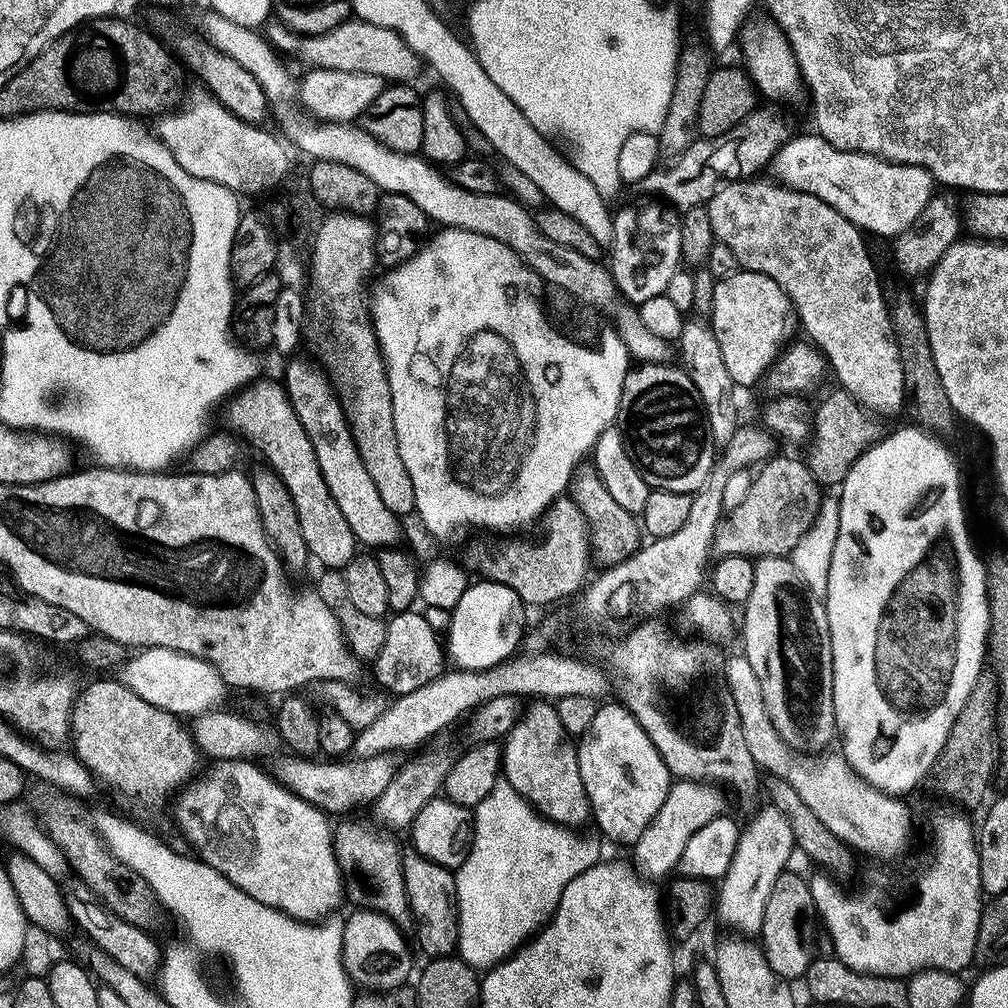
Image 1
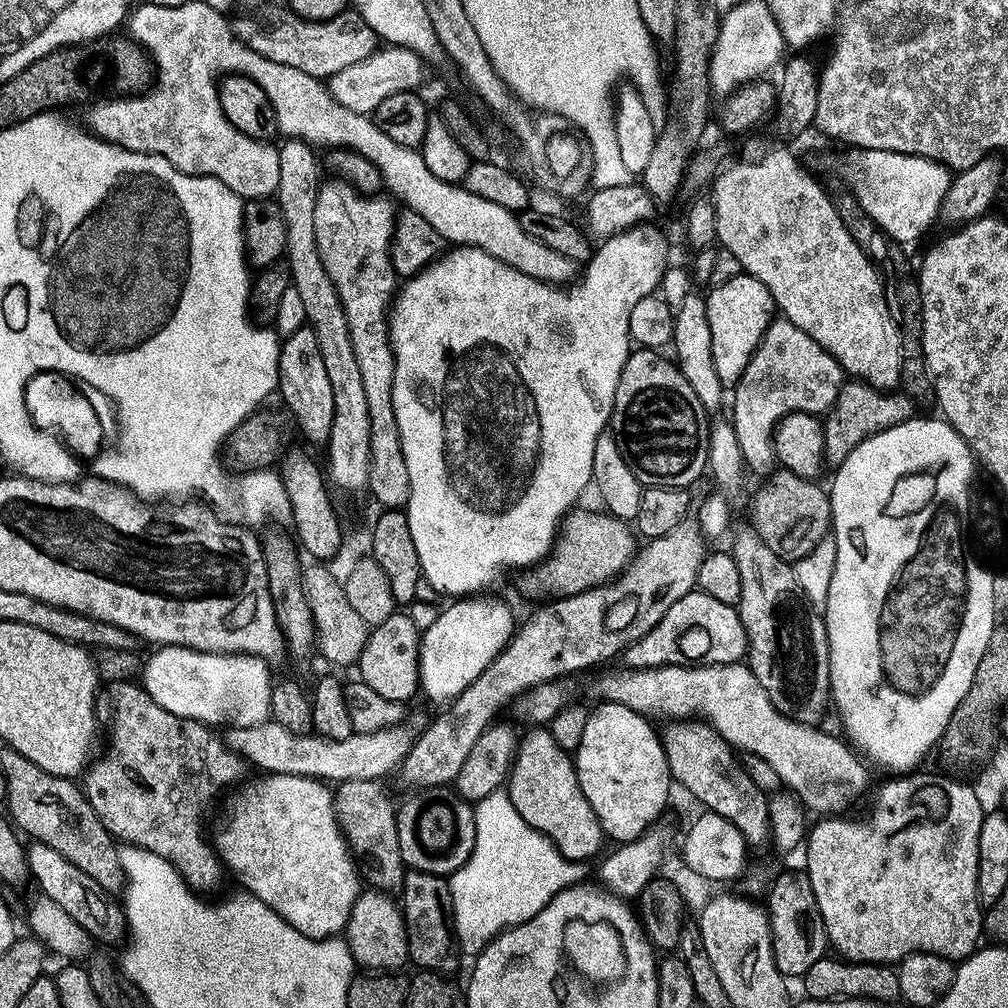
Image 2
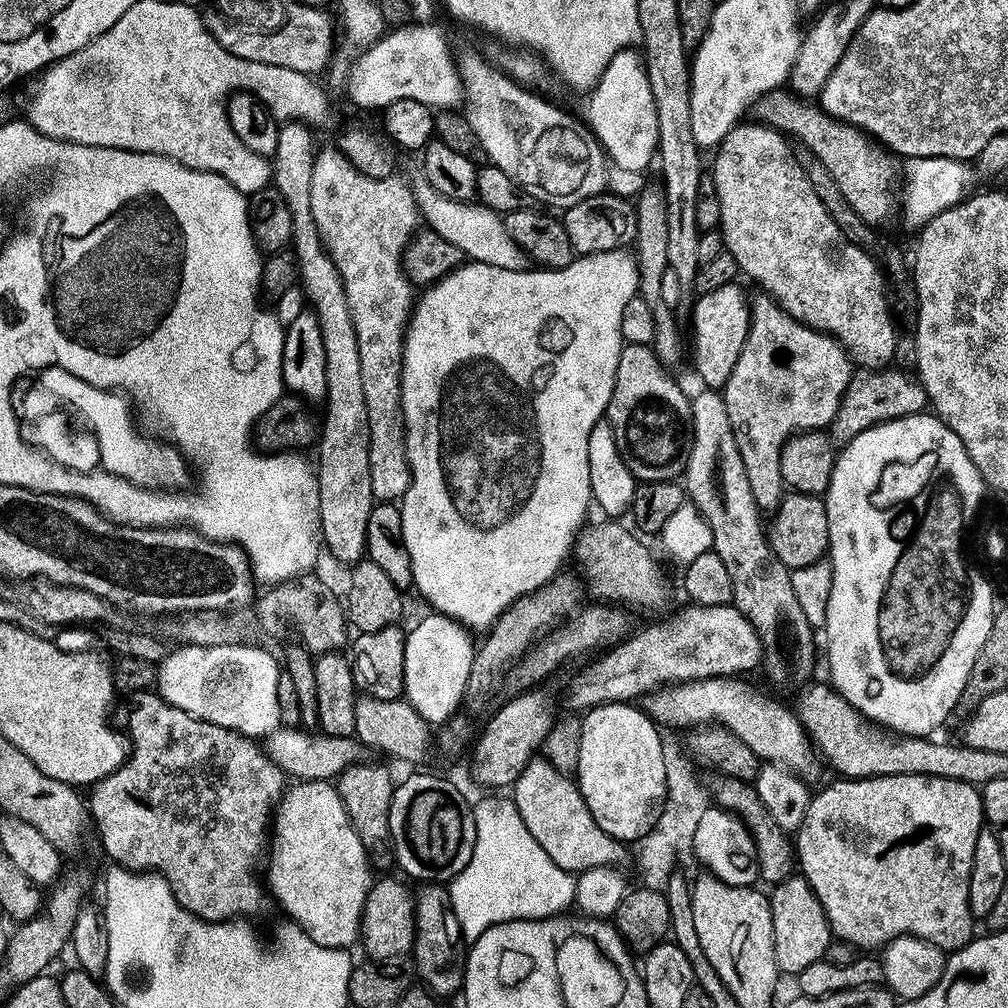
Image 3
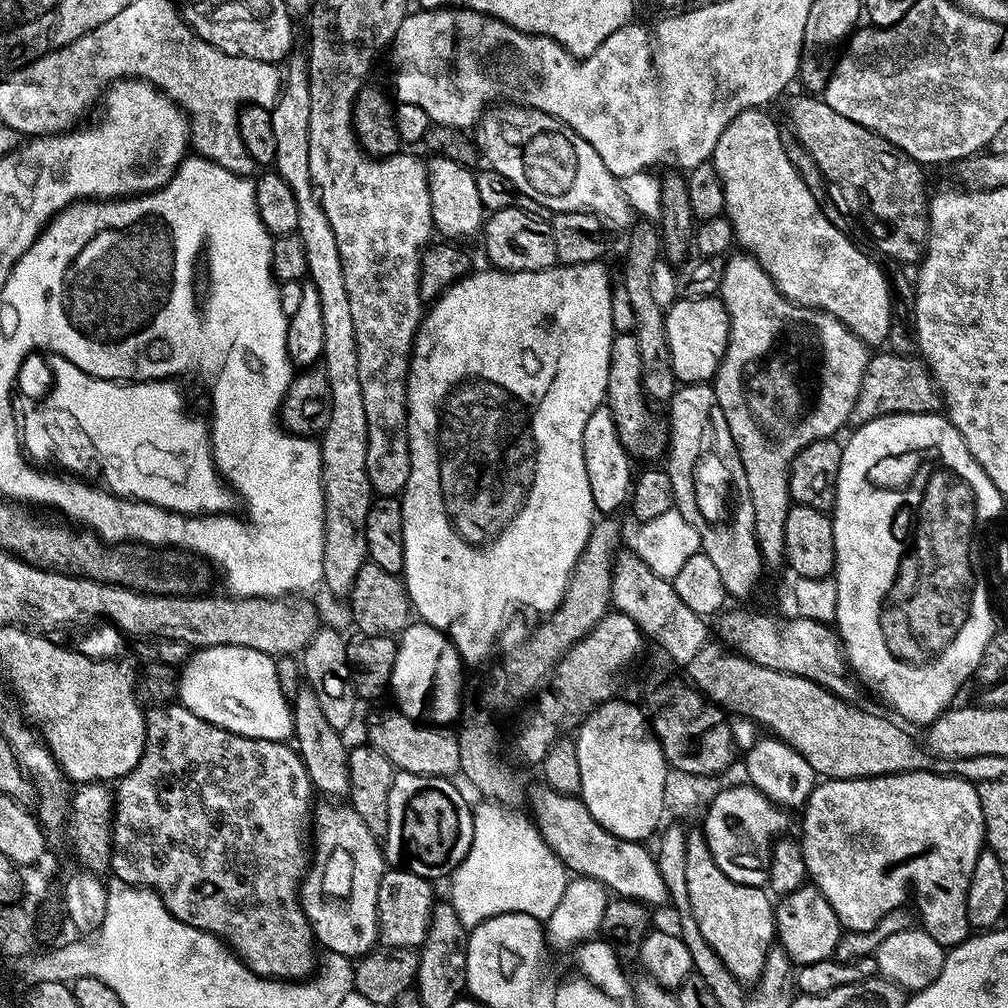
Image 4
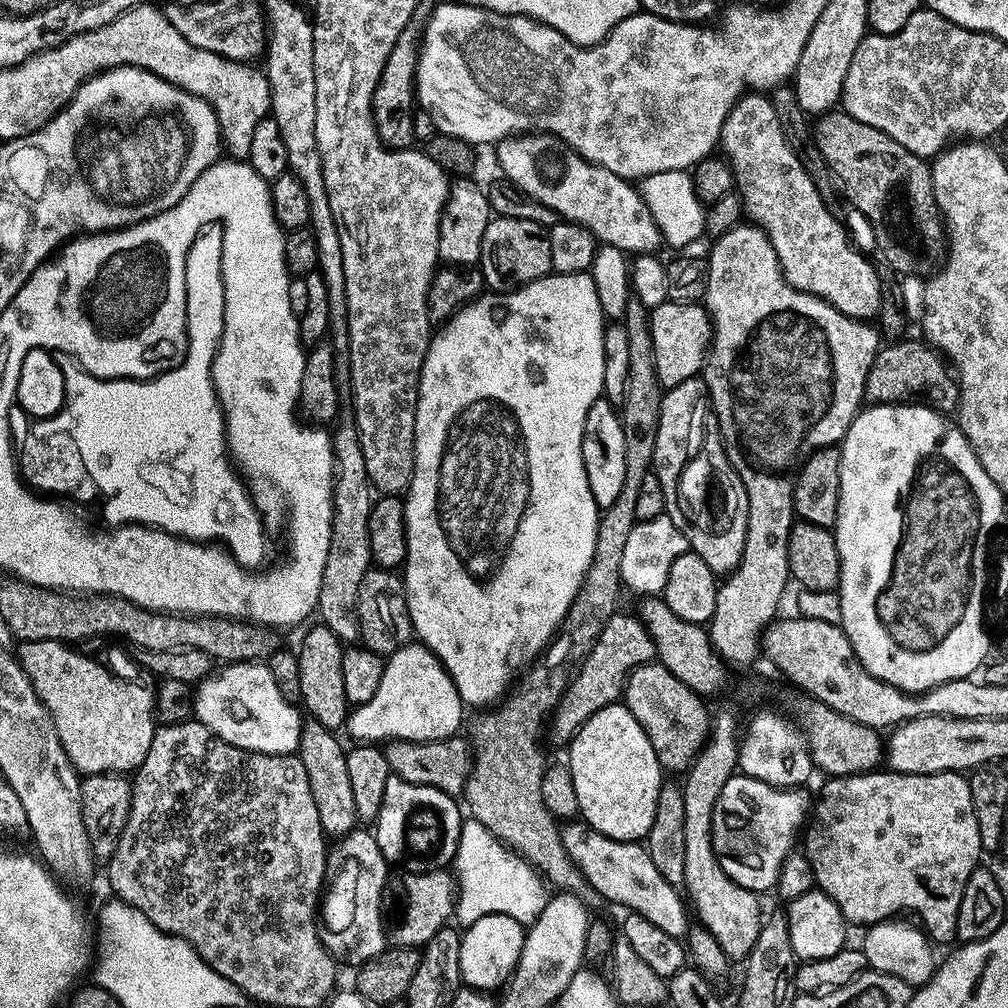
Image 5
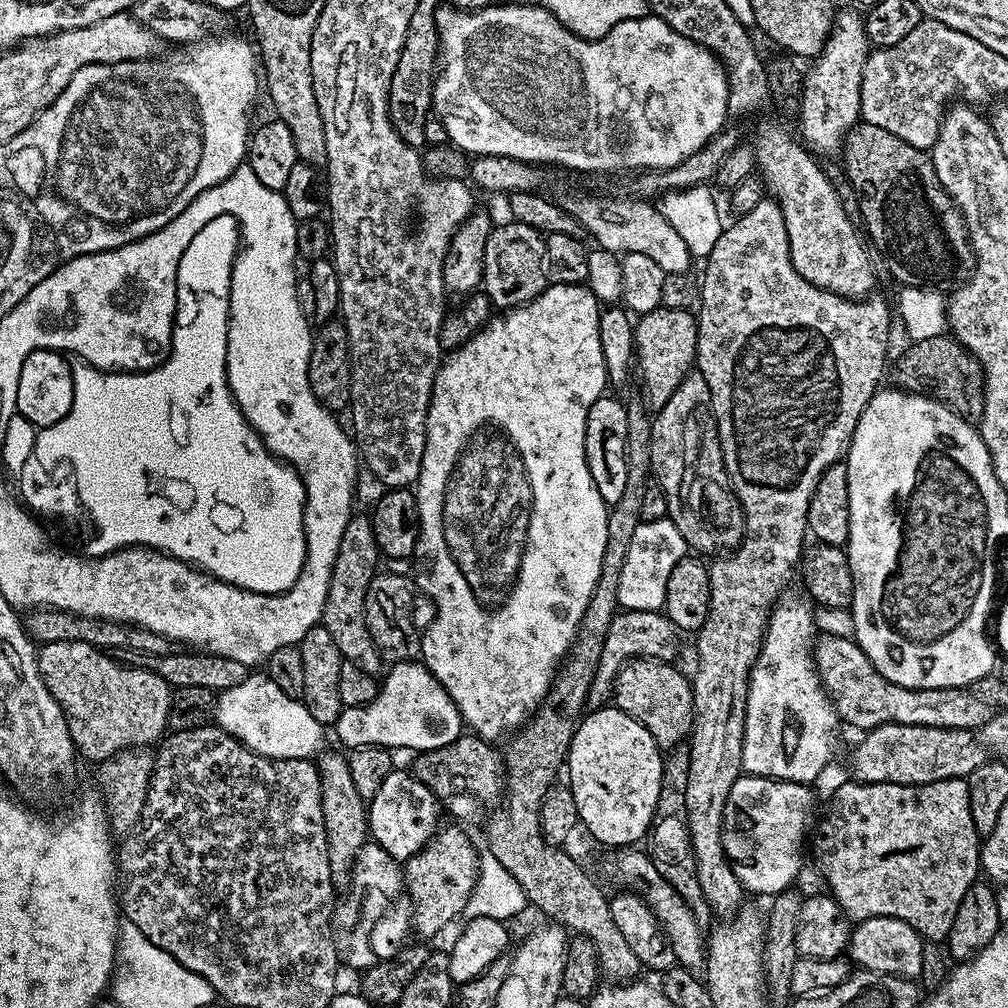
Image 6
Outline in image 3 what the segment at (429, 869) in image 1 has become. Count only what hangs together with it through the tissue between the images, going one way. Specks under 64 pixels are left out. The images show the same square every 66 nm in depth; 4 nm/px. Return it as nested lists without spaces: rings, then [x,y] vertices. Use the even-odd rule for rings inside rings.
[[[424,882],[419,885],[420,893],[415,893],[416,937],[412,943],[411,959],[416,959],[414,972],[422,979],[423,987],[433,996],[445,998],[461,991],[464,986],[464,961],[466,941],[458,918],[454,914],[451,891],[440,882]]]

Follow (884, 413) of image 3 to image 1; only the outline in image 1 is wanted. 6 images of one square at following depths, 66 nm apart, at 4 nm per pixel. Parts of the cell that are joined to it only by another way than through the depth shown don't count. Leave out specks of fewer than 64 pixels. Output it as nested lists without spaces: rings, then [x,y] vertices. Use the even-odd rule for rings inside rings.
[[[835,390],[814,408],[812,417],[812,439],[806,445],[806,463],[810,474],[821,486],[843,484],[846,474],[858,462],[858,458],[869,446],[881,439],[881,421],[863,408],[850,393]]]

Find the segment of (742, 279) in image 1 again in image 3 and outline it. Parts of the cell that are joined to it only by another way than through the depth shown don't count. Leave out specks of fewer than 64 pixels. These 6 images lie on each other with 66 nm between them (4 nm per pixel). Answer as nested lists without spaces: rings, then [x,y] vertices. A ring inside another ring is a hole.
[[[736,282],[728,283],[696,298],[697,302],[692,312],[694,366],[707,389],[723,389],[734,370],[734,362],[738,362],[738,354],[742,350],[743,343],[746,342],[750,300],[749,297],[744,297],[744,292],[738,285]]]

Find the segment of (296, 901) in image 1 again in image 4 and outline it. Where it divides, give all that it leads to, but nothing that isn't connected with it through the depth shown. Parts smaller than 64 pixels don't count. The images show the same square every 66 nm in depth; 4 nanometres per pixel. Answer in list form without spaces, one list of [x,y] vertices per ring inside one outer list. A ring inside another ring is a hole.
[[[324,802],[314,812],[314,836],[316,832],[316,861],[311,861],[300,885],[300,905],[312,924],[315,943],[328,952],[353,954],[369,947],[368,939],[377,935],[376,903],[378,886],[386,871],[386,861],[381,841],[358,818],[351,806],[339,808],[339,803]],[[341,856],[352,863],[352,878],[344,888],[344,904],[340,900],[327,900],[324,894],[324,872],[332,868],[332,859]]]

